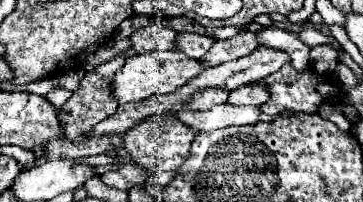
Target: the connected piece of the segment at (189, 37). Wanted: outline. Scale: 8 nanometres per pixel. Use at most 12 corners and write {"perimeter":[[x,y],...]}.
{"perimeter":[[179,34],[177,50],[197,60],[215,44],[201,34]]}

